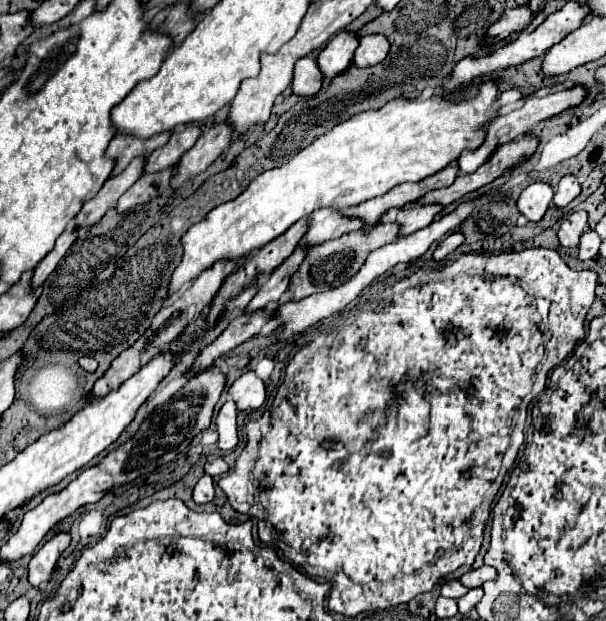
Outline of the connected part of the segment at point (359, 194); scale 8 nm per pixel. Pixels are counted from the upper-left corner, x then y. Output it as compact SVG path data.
M488 81L480 85L480 93L474 99L394 99L378 111L364 111L338 123L286 165L258 175L242 195L212 209L182 235L184 255L170 277L168 299L216 261L246 259L254 249L262 249L316 209L346 209L380 197L400 183L420 181L444 169L464 149L480 147L484 123L494 117L496 99L498 87Z

